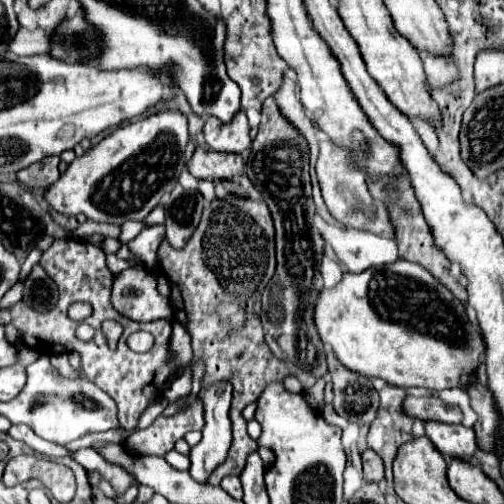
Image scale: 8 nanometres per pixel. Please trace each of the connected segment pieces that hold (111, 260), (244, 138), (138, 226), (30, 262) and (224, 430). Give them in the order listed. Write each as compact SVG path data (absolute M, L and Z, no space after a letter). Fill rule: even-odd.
M131 253L130 260L119 259L117 255L107 255L107 269L109 269L113 275L119 275L121 271L129 269L133 262L141 263L133 253Z
M245 111L235 115L235 121L223 125L217 117L209 117L205 123L205 143L223 153L243 153L251 145L249 137L249 123Z
M125 221L121 225L121 235L119 235L119 241L121 243L129 243L131 239L135 239L135 235L145 227L143 221Z
M34 247L29 252L27 259L25 260L25 262L23 263L23 265L21 267L18 282L23 281L26 278L26 276L29 274L29 272L31 271L31 267L33 267L33 265L39 263L39 260L41 258L42 254L43 254L43 252L39 251L39 249L37 249L36 247Z
M219 383L205 387L199 391L199 397L205 405L205 427L203 427L203 439L199 445L191 449L191 477L199 483L207 483L207 477L213 473L213 469L227 459L227 451L231 447L231 419L229 419L229 407L231 407L231 383Z

